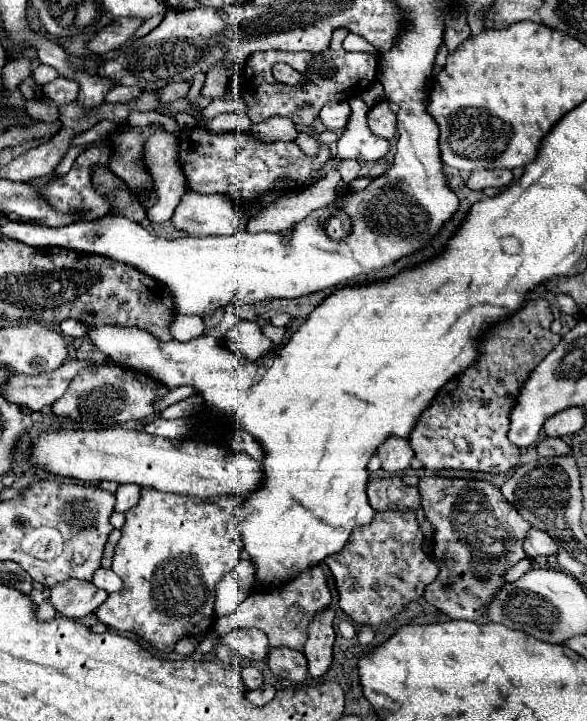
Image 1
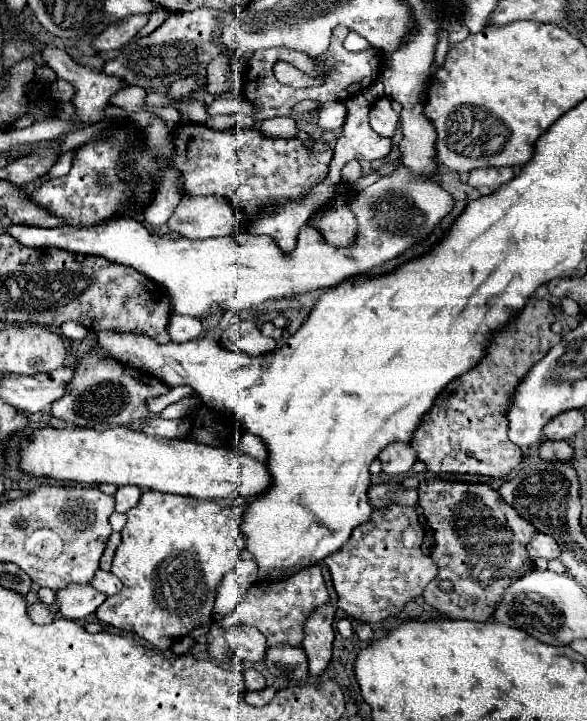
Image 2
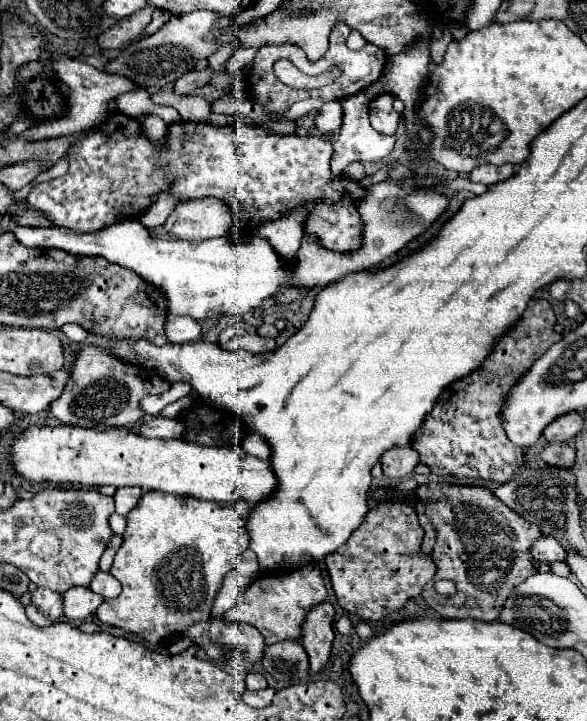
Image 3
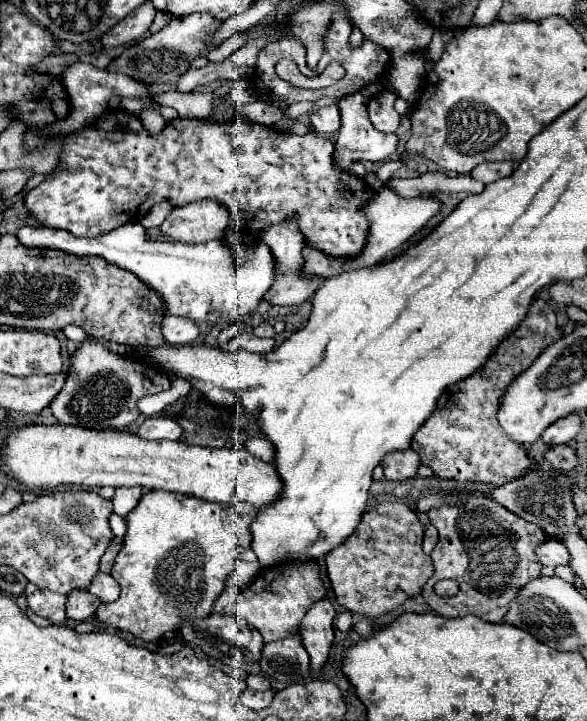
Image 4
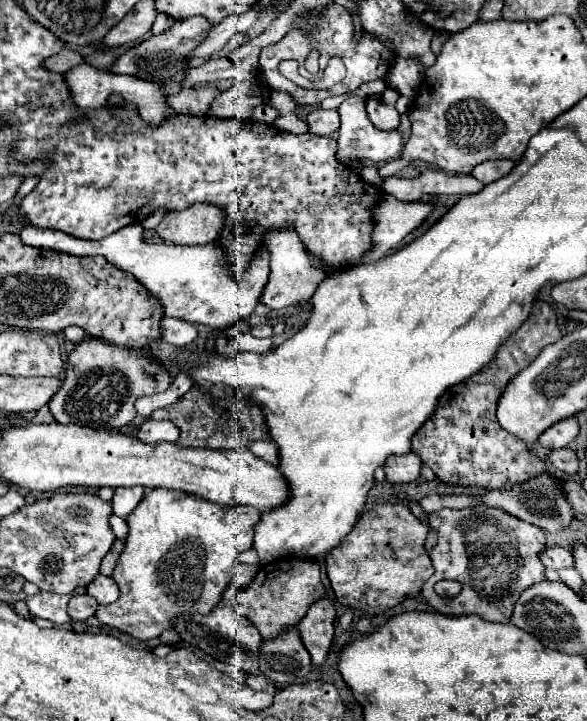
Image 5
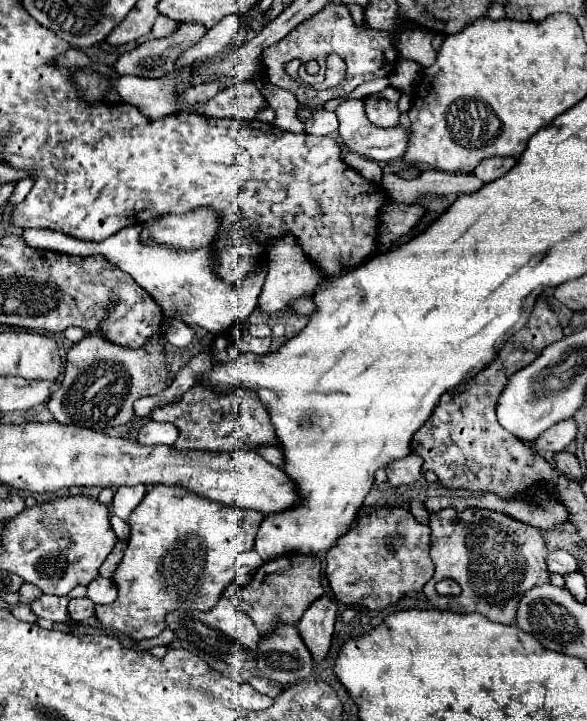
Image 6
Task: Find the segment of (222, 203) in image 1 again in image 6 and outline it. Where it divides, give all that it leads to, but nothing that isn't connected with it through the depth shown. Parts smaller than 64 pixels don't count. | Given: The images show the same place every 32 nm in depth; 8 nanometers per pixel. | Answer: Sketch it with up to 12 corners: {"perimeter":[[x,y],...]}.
{"perimeter":[[212,208],[162,216],[148,230],[158,244],[202,248],[220,222]]}

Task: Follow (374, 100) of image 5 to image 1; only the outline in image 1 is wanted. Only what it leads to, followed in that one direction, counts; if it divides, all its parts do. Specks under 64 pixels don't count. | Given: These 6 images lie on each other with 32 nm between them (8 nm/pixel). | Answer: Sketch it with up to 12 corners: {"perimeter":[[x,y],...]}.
{"perimeter":[[386,100],[372,106],[368,126],[376,136],[396,136],[396,114]]}

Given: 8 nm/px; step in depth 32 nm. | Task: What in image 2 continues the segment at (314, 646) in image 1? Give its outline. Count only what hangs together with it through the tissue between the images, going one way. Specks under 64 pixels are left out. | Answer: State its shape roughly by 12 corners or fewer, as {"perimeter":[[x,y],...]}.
{"perimeter":[[334,608],[308,618],[302,648],[312,676],[330,664]]}

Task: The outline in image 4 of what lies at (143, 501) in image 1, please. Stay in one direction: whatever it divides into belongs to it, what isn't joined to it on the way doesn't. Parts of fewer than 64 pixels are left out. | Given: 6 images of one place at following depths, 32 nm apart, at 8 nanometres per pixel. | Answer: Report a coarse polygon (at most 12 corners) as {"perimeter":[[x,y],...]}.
{"perimeter":[[146,492],[98,620],[156,642],[210,616],[254,506]]}

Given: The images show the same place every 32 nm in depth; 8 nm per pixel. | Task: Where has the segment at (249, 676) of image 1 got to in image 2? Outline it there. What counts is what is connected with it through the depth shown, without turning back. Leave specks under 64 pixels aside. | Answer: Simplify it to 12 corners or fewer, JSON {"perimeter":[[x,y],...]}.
{"perimeter":[[254,668],[244,670],[248,690],[266,686],[264,676]]}

